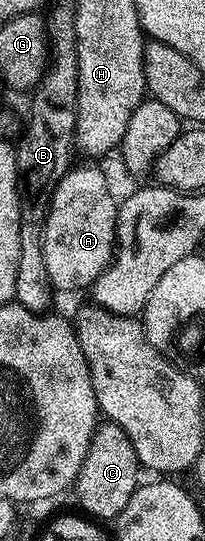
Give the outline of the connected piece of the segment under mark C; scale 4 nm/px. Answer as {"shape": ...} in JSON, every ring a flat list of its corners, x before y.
{"shape":[[98,423,75,481,77,500,82,508,80,511,86,517,96,518,98,521,116,521,123,506,131,502,131,494,139,487,137,472,139,473,139,465,135,450,131,446,131,438,127,438,127,434,118,424]]}

